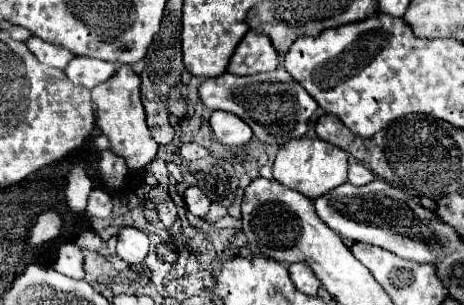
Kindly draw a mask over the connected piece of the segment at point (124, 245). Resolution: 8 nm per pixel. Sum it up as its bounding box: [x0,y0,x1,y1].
[116,228,148,264]

